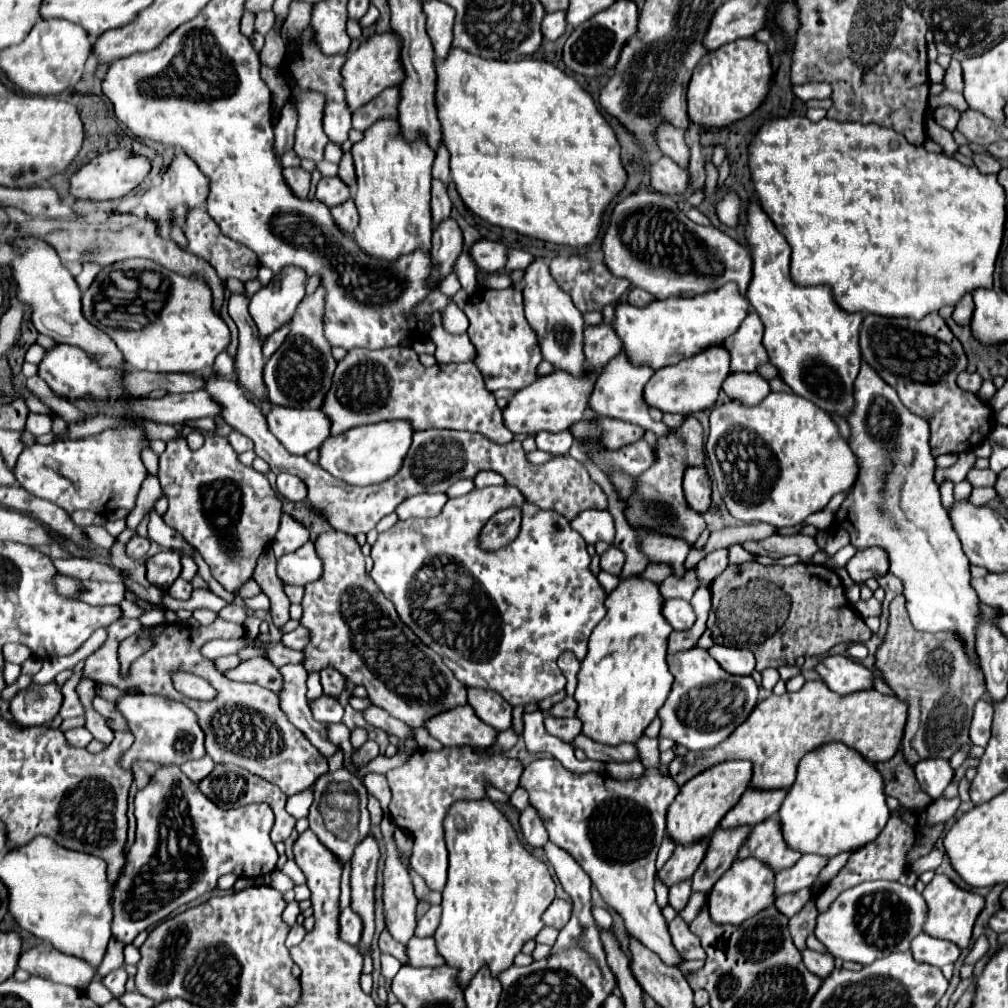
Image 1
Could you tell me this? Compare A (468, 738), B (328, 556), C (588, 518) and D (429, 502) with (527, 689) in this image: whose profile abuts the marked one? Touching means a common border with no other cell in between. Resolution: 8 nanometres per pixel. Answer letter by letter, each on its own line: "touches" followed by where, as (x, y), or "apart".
A: apart
B: touches (428, 646)
C: touches (577, 532)
D: touches (426, 517)

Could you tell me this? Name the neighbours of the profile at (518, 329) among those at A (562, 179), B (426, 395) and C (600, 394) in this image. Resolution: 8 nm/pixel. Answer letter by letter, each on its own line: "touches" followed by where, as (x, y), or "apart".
A: apart
B: touches (482, 376)
C: apart

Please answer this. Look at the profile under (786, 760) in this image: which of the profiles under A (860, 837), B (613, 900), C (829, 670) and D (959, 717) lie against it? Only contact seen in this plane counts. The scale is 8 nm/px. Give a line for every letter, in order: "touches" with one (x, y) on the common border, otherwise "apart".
A: touches (827, 743)
B: touches (673, 779)
C: touches (840, 694)
D: touches (906, 718)

